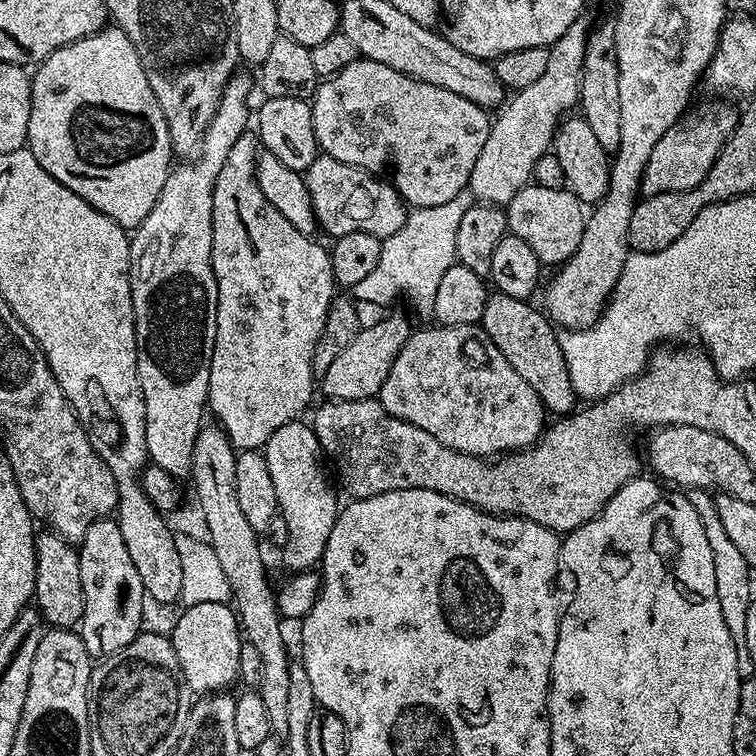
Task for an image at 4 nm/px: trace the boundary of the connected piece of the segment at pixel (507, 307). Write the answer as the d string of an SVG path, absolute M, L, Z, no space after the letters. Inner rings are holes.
M493 291L486 302L486 310L482 310L480 324L488 335L488 344L500 352L502 358L506 358L510 366L514 366L514 370L518 370L526 386L532 387L534 394L538 394L545 409L551 415L553 412L553 417L559 418L569 415L577 407L578 393L576 385L570 382L564 361L560 358L560 342L554 325L537 308L528 300L510 298L510 294Z

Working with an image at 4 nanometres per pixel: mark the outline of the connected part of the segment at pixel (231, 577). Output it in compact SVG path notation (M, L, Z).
M208 422L203 425L194 442L190 481L196 487L194 501L202 508L206 517L206 540L218 554L219 564L232 591L231 603L239 619L242 636L247 643L258 649L262 658L262 678L258 691L266 706L266 718L270 720L273 733L284 738L288 731L288 692L290 690L290 659L288 648L284 645L284 632L280 629L282 613L276 605L274 584L268 581L268 568L260 553L258 534L246 522L242 509L238 507L238 494L234 491L234 466L237 449L232 447L230 438L221 430L219 424Z

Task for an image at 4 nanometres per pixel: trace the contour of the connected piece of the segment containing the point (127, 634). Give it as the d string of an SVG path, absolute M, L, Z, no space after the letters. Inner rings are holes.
M115 519L96 520L86 530L78 545L80 569L82 570L82 594L84 609L78 625L78 631L86 650L94 658L103 658L118 654L134 638L140 635L144 620L146 593L142 578L138 578L138 569L134 566L122 539L122 530Z

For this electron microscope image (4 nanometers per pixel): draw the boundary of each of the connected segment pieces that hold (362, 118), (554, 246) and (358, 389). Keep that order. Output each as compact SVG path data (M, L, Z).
M363 58L350 62L338 74L321 79L310 103L317 149L325 156L338 158L338 162L358 166L373 176L386 177L412 208L442 206L442 202L450 202L450 198L465 191L474 162L478 162L478 154L488 137L489 113L474 102L466 102L466 98L442 86L430 86L430 82L390 70L382 62Z
M530 182L506 205L508 213L508 231L511 235L522 238L534 254L538 254L541 265L559 266L569 260L582 242L582 230L586 219L585 209L580 200L567 188L547 188Z
M385 315L374 326L361 328L357 336L342 351L342 354L331 363L322 377L324 396L329 400L370 400L379 397L382 382L386 382L386 374L390 374L390 366L394 358L408 341L410 327L404 316Z

